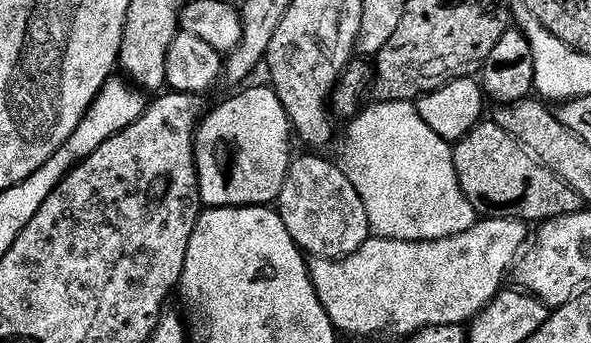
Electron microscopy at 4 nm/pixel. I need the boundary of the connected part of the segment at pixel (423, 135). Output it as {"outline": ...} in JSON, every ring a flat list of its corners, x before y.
{"outline":[[378,101,377,103,367,104,359,112,358,116,353,118,347,125,350,126,347,127,346,138,343,139,342,146,338,149,336,161,337,164,342,166,344,175,348,175,348,183,352,183,352,187,356,187,356,195,360,195,360,199,364,199,364,211,368,211,371,234,387,237,393,241,439,241,440,239,455,237,461,233,467,233,474,226,476,211,472,207,472,203,468,203,468,199,463,195,462,188,458,182,456,167,454,166,454,150,451,142,440,139,440,135,436,135,436,131,432,131,432,127,428,127,428,123,424,123,424,119,420,119,420,111,415,102]]}

